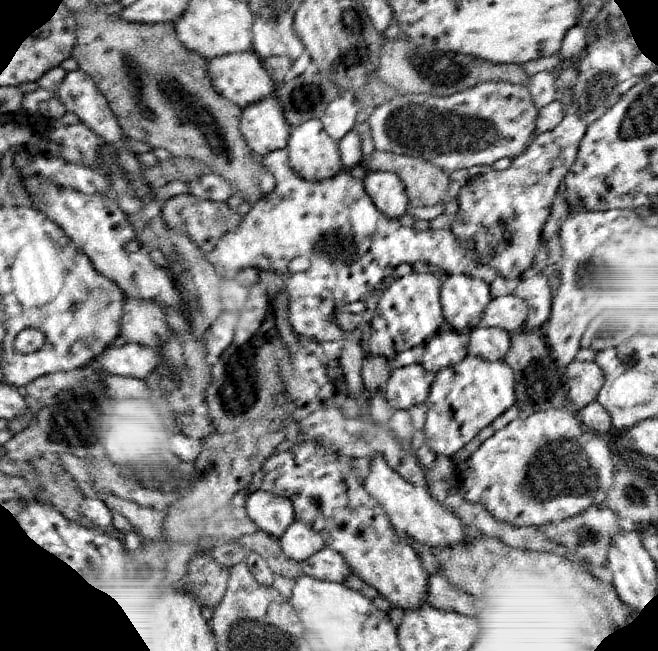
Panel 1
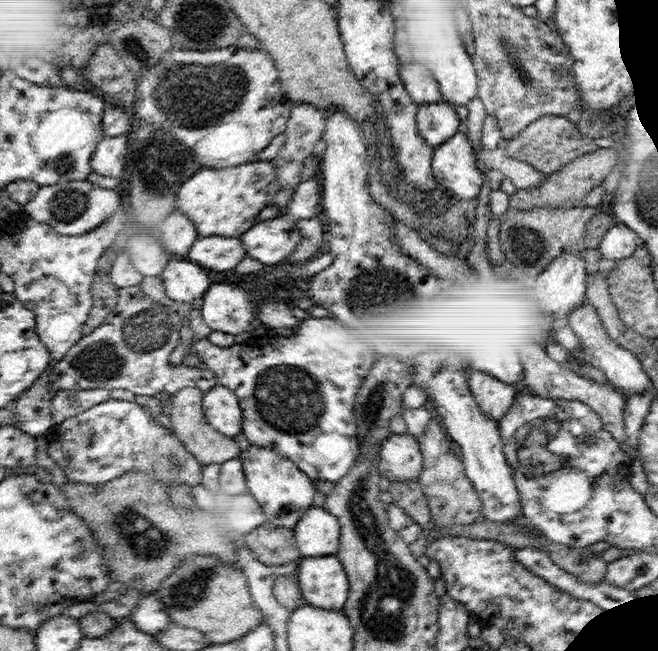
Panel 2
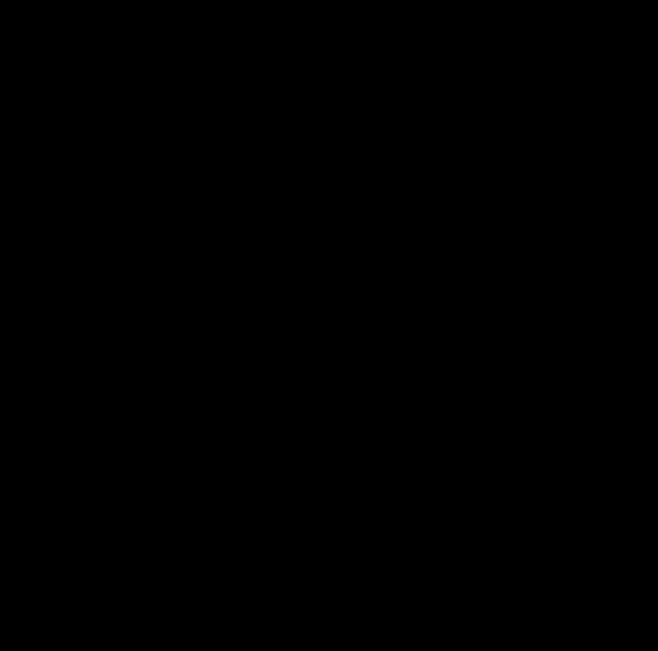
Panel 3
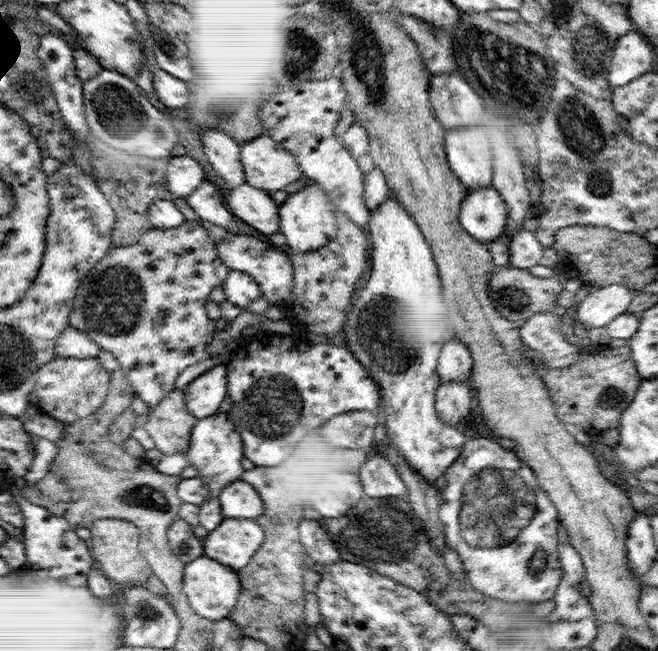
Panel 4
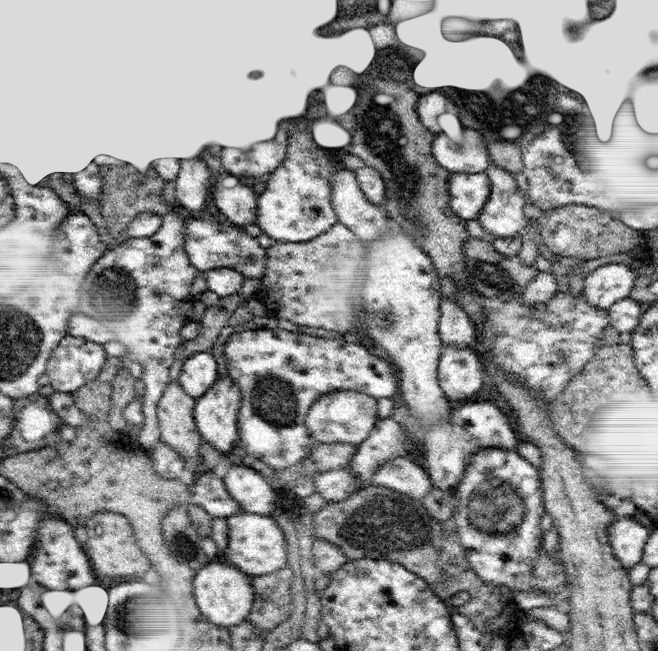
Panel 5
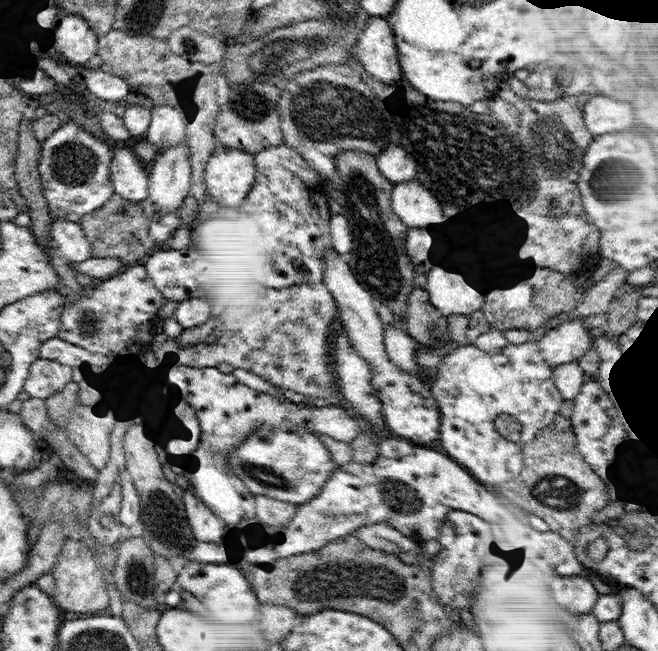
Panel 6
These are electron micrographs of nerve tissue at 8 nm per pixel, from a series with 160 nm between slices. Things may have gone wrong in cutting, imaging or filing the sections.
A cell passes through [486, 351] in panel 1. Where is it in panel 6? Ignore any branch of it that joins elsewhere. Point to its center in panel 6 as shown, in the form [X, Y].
[167, 127]

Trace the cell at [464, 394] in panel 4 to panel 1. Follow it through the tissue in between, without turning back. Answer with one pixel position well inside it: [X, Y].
[141, 320]

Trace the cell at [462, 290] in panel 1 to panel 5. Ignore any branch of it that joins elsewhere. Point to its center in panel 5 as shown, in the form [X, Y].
[195, 177]

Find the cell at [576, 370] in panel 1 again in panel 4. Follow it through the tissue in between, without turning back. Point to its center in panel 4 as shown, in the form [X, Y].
[173, 92]

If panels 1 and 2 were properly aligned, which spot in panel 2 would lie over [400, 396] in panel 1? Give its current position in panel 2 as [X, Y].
[292, 242]

